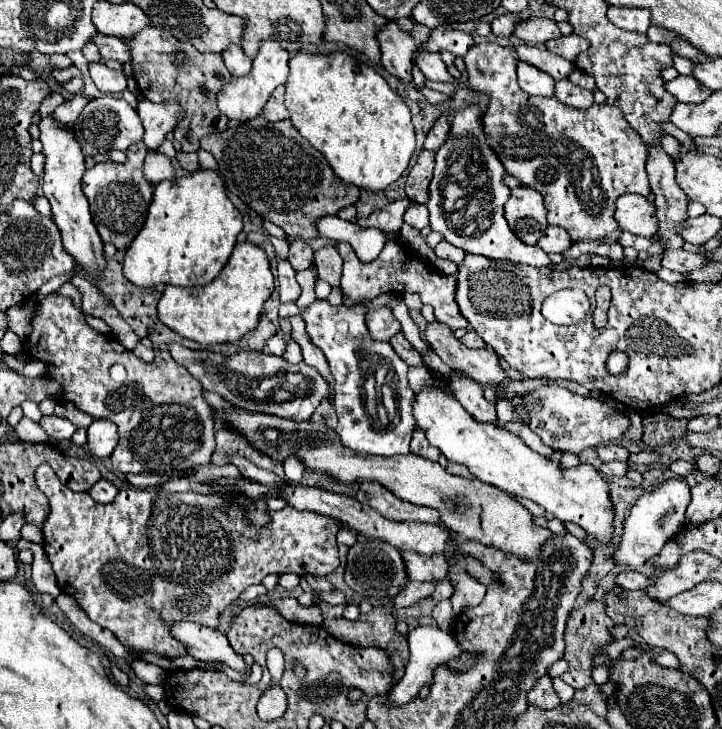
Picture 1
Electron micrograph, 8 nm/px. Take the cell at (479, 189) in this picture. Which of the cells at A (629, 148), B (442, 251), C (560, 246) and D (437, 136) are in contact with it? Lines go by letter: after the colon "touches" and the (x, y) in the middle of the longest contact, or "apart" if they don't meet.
A: touches (491, 147)
B: touches (455, 246)
C: touches (542, 248)
D: touches (447, 135)

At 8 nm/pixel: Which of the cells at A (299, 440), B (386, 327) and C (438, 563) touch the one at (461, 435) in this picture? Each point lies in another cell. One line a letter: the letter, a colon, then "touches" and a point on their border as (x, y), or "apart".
A: touches (491, 485)
B: apart
C: apart

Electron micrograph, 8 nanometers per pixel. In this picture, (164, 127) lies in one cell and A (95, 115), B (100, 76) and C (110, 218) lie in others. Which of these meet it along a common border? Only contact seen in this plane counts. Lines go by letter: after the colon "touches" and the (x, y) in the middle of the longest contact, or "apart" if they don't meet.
A: touches (141, 122)
B: apart
C: touches (145, 144)

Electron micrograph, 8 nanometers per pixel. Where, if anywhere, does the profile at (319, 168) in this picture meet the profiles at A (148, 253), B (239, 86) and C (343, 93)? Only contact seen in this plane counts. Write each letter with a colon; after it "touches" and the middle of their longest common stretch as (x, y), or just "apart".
A: touches (222, 179)
B: touches (252, 118)
C: touches (323, 156)

